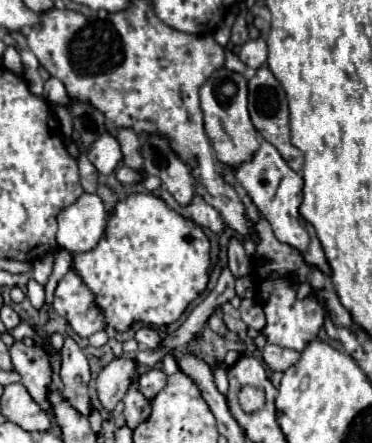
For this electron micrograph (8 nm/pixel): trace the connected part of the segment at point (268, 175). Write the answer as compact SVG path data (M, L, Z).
M263 141L249 163L241 163L239 167L235 167L235 181L247 191L247 195L251 197L251 201L259 209L261 217L265 217L269 221L277 241L297 249L309 267L317 267L325 275L331 273L329 263L323 253L323 247L321 247L321 241L317 239L313 225L309 225L309 221L305 221L299 213L299 205L303 201L303 177L299 173L295 173L283 161L279 151L271 143Z

